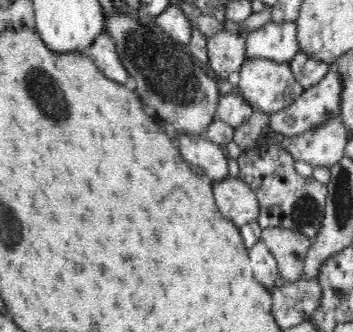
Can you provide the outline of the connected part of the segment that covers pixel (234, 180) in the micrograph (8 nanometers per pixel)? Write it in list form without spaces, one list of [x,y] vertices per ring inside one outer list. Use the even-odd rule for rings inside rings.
[[[225,176],[212,181],[213,197],[224,217],[238,226],[256,222],[259,216],[259,201],[256,194],[239,176]]]

